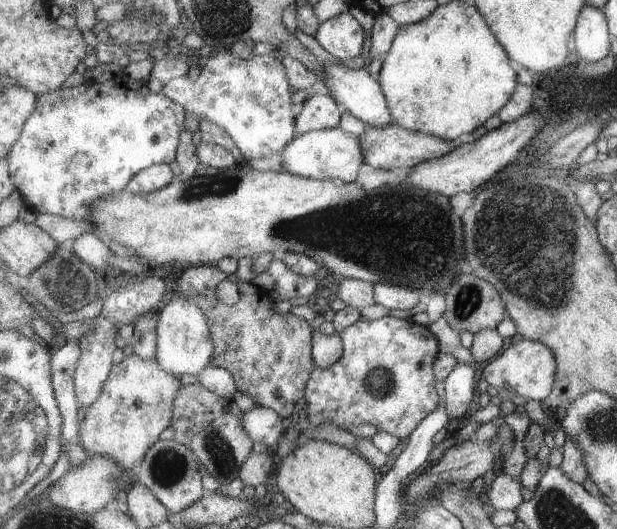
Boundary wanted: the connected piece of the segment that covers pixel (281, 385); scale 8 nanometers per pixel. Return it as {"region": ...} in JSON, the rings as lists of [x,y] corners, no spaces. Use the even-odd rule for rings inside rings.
{"region":[[[196,265],[182,272],[174,284],[178,296],[193,297],[196,305],[200,306],[209,318],[209,326],[213,342],[215,343],[214,359],[211,361],[217,368],[230,370],[237,381],[239,391],[252,397],[257,406],[277,411],[283,418],[295,418],[294,405],[305,397],[306,386],[311,373],[317,368],[317,362],[313,358],[313,331],[312,323],[292,315],[289,311],[285,314],[278,313],[274,307],[275,293],[263,290],[254,282],[246,282],[233,274],[224,273],[215,265]],[[224,279],[236,281],[242,290],[240,303],[229,306],[224,305],[216,297],[216,288]]]}

